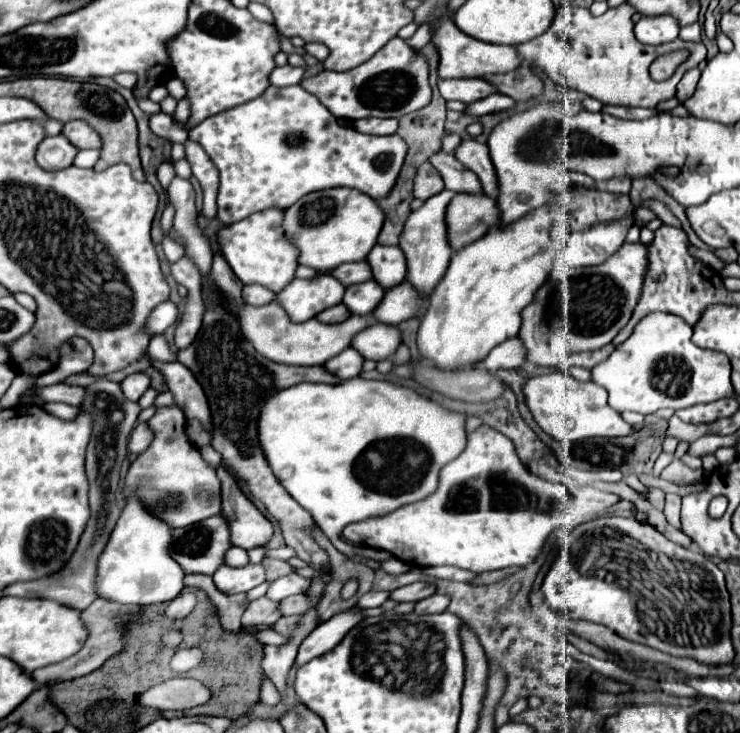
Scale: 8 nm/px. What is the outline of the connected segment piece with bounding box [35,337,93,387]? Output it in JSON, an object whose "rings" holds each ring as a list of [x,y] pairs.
{"rings":[[[73,337],[60,348],[60,359],[57,369],[45,373],[35,383],[37,387],[47,387],[55,383],[63,383],[73,373],[83,373],[93,363],[93,349],[91,345],[80,337]]]}

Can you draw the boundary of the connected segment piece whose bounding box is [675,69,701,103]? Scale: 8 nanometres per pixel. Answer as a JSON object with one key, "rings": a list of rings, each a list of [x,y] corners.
{"rings":[[[691,69],[685,73],[685,77],[679,81],[677,85],[677,99],[683,103],[685,99],[689,99],[693,93],[695,93],[695,87],[697,87],[697,81],[699,81],[699,69]]]}

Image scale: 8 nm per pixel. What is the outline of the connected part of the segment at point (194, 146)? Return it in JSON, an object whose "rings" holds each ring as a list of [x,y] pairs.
{"rings":[[[191,139],[185,143],[185,155],[191,163],[193,175],[201,183],[203,189],[203,215],[207,219],[217,217],[217,189],[219,189],[219,171],[215,163],[209,159],[209,155],[203,151],[203,147]]]}

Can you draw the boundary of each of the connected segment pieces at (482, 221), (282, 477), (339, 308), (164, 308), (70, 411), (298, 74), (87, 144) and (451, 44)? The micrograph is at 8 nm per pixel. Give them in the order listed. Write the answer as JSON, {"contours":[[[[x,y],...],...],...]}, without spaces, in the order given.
{"contours":[[[[457,193],[447,207],[447,231],[451,247],[457,251],[471,241],[477,241],[493,225],[499,223],[497,201],[487,195]]],[[[355,377],[339,385],[299,383],[277,391],[261,411],[259,441],[279,483],[313,515],[337,550],[348,557],[359,555],[381,562],[389,560],[392,555],[371,547],[348,544],[339,536],[343,527],[387,515],[407,503],[415,503],[431,495],[437,487],[439,471],[467,445],[467,431],[463,413],[449,411],[437,401],[419,395],[411,387],[393,381],[369,381]]],[[[339,303],[339,305],[335,305],[335,307],[329,307],[327,311],[323,311],[323,313],[319,313],[317,317],[319,317],[319,321],[321,323],[341,323],[343,319],[347,319],[351,313],[347,311],[347,307],[343,305],[343,303]]],[[[165,301],[151,313],[151,319],[147,321],[147,325],[149,325],[147,329],[151,331],[151,335],[157,335],[157,333],[163,333],[165,329],[169,329],[177,319],[179,319],[177,305],[171,301]]],[[[45,403],[44,404],[44,409],[63,419],[63,420],[73,420],[76,418],[78,415],[79,408],[78,407],[73,407],[71,405],[65,404],[65,403]]],[[[283,65],[283,67],[275,67],[273,73],[269,75],[269,83],[275,87],[289,87],[289,85],[297,85],[301,83],[305,73],[305,67],[291,67],[291,65]]],[[[83,119],[69,121],[63,127],[63,135],[77,147],[77,149],[99,149],[101,147],[101,137],[93,127],[87,127]]],[[[443,7],[441,11],[435,11],[427,23],[433,27],[433,37],[431,43],[435,45],[437,53],[439,53],[439,67],[437,67],[437,75],[443,79],[459,79],[459,77],[483,77],[489,73],[507,73],[519,67],[519,55],[515,51],[515,47],[507,47],[507,45],[493,45],[493,43],[485,43],[485,41],[477,41],[471,39],[469,35],[465,35],[463,31],[459,31],[453,23],[451,11],[447,11],[447,7]]]]}

